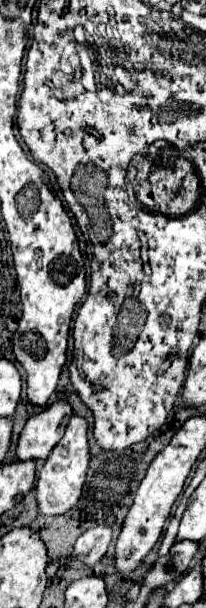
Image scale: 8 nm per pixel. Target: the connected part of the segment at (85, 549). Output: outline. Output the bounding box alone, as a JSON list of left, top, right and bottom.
[75,524,113,566]

